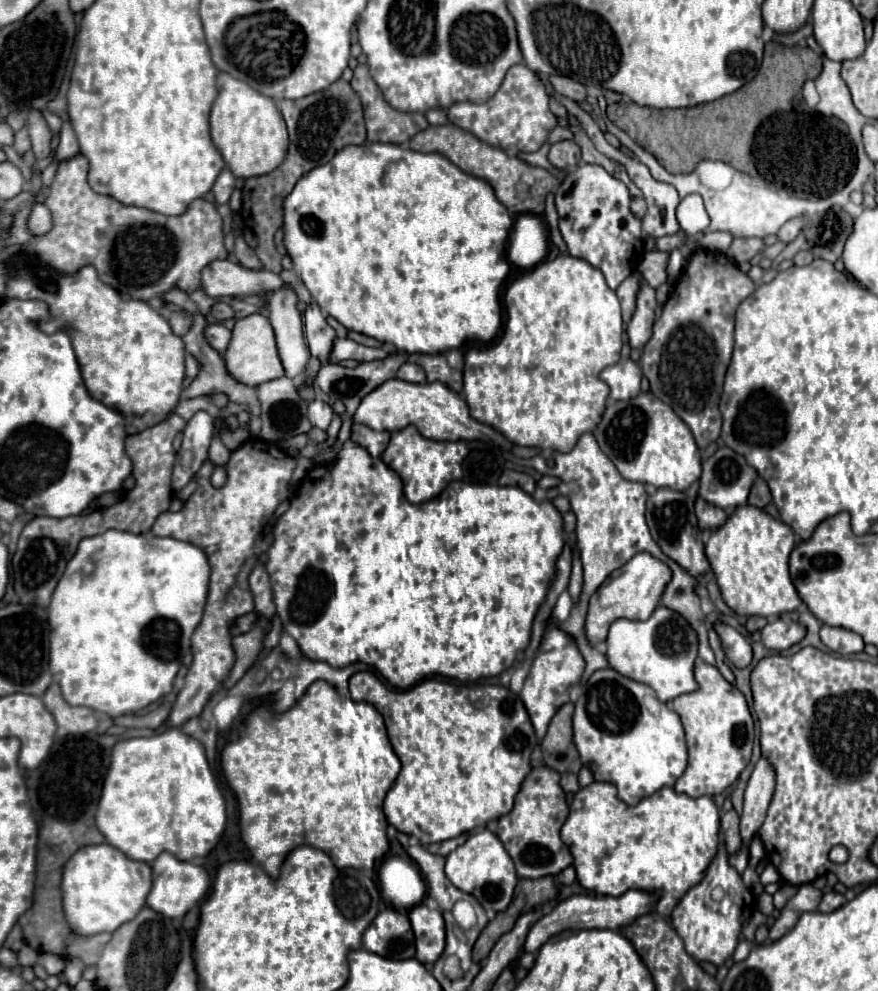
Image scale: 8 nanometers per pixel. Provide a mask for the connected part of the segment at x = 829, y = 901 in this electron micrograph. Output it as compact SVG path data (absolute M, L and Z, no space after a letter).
M828 891L828 893L824 893L818 911L822 911L822 913L830 913L830 911L842 907L844 903L846 903L846 897L844 897L844 895L840 895L840 893L836 893L836 891Z

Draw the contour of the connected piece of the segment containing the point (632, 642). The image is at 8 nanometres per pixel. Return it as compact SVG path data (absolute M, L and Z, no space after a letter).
M660 605L646 621L616 619L610 625L606 643L608 643L606 659L610 667L620 675L626 675L628 679L650 685L662 703L668 703L678 695L692 693L698 689L698 683L694 679L698 635L680 613Z

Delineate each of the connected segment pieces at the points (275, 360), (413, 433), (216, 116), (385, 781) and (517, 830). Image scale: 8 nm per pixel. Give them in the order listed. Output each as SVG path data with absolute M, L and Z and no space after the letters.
M254 313L254 315L248 315L248 317L236 321L236 325L232 329L232 341L224 353L224 359L226 359L226 367L228 367L230 375L234 375L238 381L252 385L252 387L284 375L284 367L282 367L282 361L280 361L278 349L276 349L274 329L272 329L268 317L262 313Z
M408 425L406 429L400 429L390 437L390 443L382 453L382 461L394 471L398 471L398 475L402 477L406 499L410 499L410 503L424 503L438 497L448 483L462 479L464 471L462 462L468 454L466 441L426 439L418 433L414 425Z
M226 73L218 75L218 97L210 111L210 135L228 169L244 179L274 171L282 163L288 147L286 123L276 103Z
M316 681L308 687L308 691L302 695L302 699L290 707L290 709L298 709L298 711L286 711L286 713L272 713L268 711L270 707L264 707L264 709L256 709L248 723L246 723L246 735L240 737L236 743L228 743L222 751L222 757L220 757L220 763L222 763L222 771L224 771L224 777L228 781L228 785L234 789L236 797L238 797L238 805L240 805L240 797L242 797L242 815L240 815L240 833L242 833L242 841L246 843L246 847L250 849L252 861L260 867L264 867L264 871L276 879L280 875L280 865L282 861L286 859L286 855L296 849L296 847L302 847L302 845L308 845L308 847L314 847L314 849L320 849L324 853L328 853L334 861L334 865L338 869L346 869L346 867L354 867L354 869L372 869L376 861L380 861L390 845L388 845L388 837L386 837L386 827L388 827L388 821L384 817L384 811L382 811L382 803L384 803L384 797L388 793L388 789L394 787L398 775L400 775L400 759L398 755L394 753L392 745L390 745L390 739L388 739L388 733L386 733L386 725L384 725L384 719L382 715L370 705L370 703L356 703L352 699L342 699L336 689L326 683L326 681Z
M546 765L534 767L516 797L514 809L498 819L498 837L512 857L518 877L538 879L544 875L558 875L574 863L568 845L560 837L560 829L568 819L568 813L570 809L566 793L560 787L560 773Z

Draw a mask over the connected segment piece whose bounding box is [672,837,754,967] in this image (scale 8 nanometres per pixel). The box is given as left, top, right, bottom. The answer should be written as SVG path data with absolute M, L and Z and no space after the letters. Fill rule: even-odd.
M720 837L718 855L714 857L712 865L706 869L704 879L698 885L694 885L680 899L678 907L672 913L672 925L678 931L678 935L682 937L684 945L686 945L686 951L694 959L710 961L716 967L720 967L732 957L732 953L738 945L738 935L742 931L742 923L752 913L752 909L754 909L754 895L742 883L742 877L736 873L736 869L728 865L728 855L726 855L726 849L724 849L724 841ZM716 887L724 889L722 901L712 899L712 891Z

